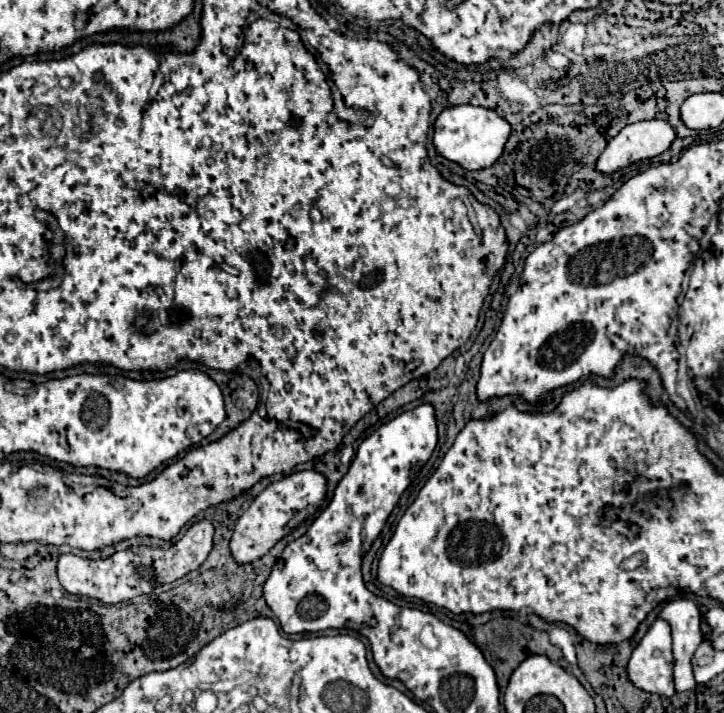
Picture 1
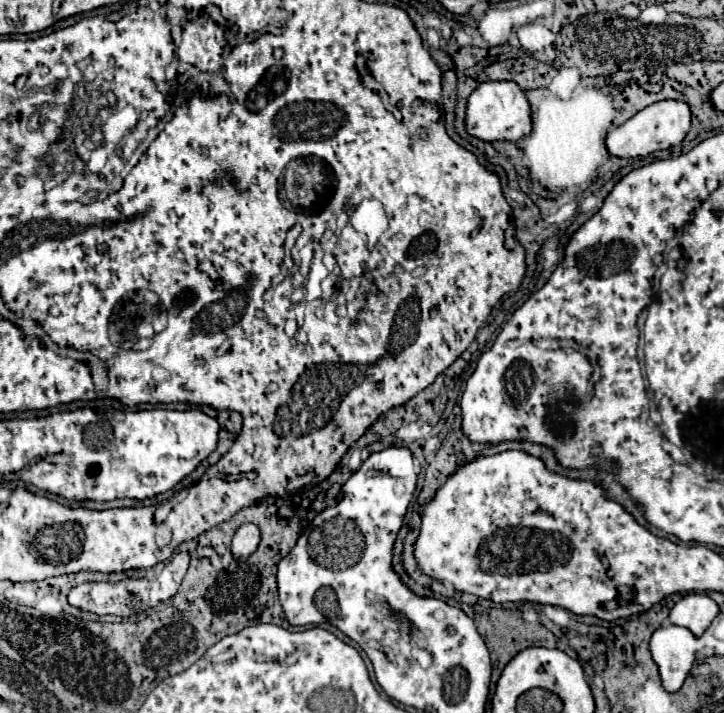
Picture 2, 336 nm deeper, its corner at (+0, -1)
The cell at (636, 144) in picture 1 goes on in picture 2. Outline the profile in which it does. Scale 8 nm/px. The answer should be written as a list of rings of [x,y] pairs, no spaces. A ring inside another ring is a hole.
[[[670,99],[670,101],[652,103],[646,109],[638,111],[634,117],[630,117],[626,123],[612,129],[606,137],[606,147],[616,157],[646,157],[654,151],[680,145],[686,133],[690,131],[690,119],[692,119],[692,113],[688,109],[688,103],[684,101]]]

